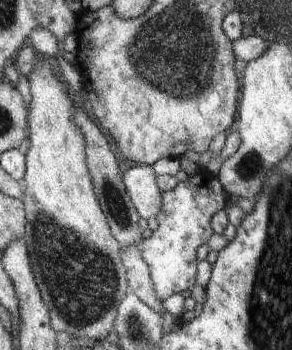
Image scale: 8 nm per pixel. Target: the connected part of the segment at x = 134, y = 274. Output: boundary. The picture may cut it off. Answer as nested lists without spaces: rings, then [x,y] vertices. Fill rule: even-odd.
[[[139,244],[127,249],[121,248],[121,259],[127,272],[129,288],[138,298],[159,315],[165,313],[162,299],[156,294],[151,274],[142,258]]]

